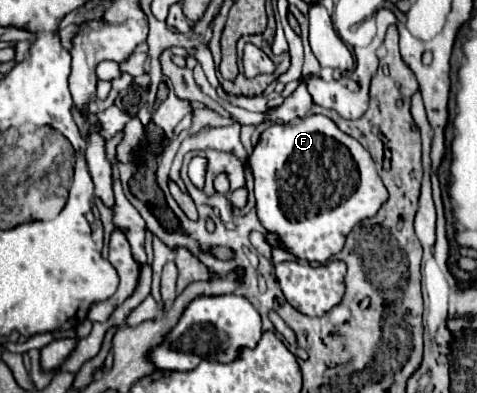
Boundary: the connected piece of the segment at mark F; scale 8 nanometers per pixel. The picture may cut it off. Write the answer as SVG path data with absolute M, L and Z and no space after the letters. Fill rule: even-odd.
M307 115L265 129L249 155L249 167L255 179L257 217L261 225L279 237L279 247L283 251L311 263L327 263L335 253L339 253L347 233L361 219L373 217L389 197L369 151L365 151L353 137L339 131L339 127L325 115Z

